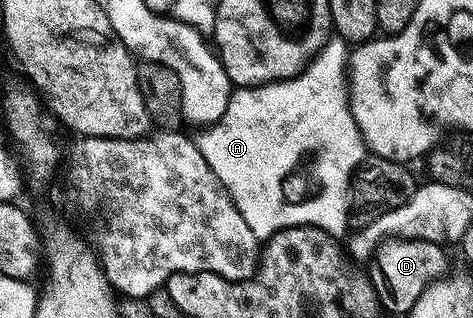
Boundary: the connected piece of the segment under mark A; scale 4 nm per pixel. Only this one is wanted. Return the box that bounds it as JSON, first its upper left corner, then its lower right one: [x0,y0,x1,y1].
[197,39,364,239]

